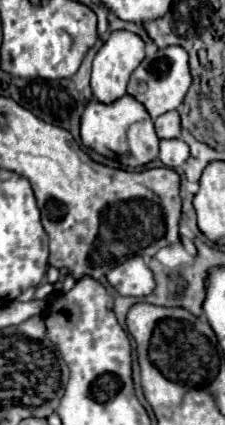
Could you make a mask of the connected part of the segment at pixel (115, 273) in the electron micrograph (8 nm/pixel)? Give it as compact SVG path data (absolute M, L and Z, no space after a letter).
M130 258L128 262L112 268L108 274L108 284L120 296L134 296L144 298L154 292L154 278L150 268L144 264L142 258Z

